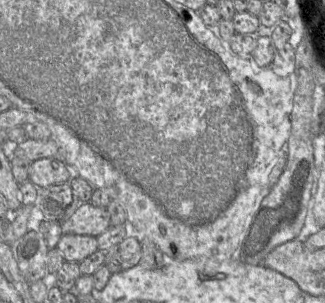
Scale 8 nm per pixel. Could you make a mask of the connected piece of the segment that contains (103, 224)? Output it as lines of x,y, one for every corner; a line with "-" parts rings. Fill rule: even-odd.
83,202
66,219
61,222
63,234
85,234
99,236
111,225
111,218
107,208

